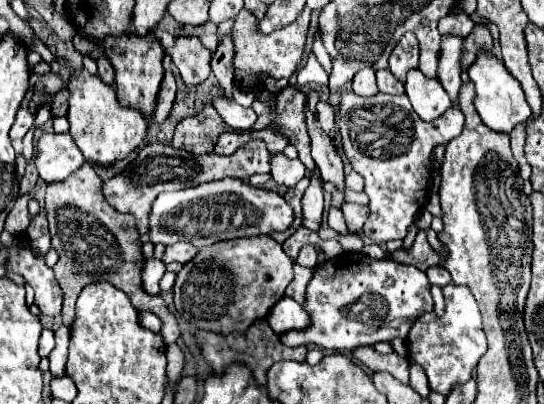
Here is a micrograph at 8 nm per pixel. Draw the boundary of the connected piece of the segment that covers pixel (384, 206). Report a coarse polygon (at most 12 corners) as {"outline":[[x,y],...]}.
{"outline":[[343,94],[341,144],[365,178],[375,244],[405,238],[433,148],[457,138],[409,98]]}

